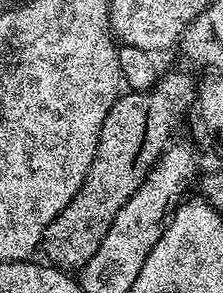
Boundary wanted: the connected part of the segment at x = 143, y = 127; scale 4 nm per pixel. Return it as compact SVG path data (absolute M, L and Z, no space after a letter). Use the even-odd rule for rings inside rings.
M172 71L169 75L161 74L151 91L129 90L127 93L121 94L102 125L96 156L78 189L78 193L74 193L74 197L66 205L66 209L62 209L62 213L58 213L58 217L54 217L54 221L50 221L50 225L46 229L42 251L48 254L47 262L51 266L58 267L61 271L76 273L86 266L94 257L94 253L98 253L118 209L122 209L122 205L126 205L126 201L130 197L134 197L134 193L142 185L142 181L148 178L153 165L160 160L161 155L169 146L168 138L171 137L172 130L176 127L176 118L187 107L191 108L193 103L194 79L191 79L184 71Z

